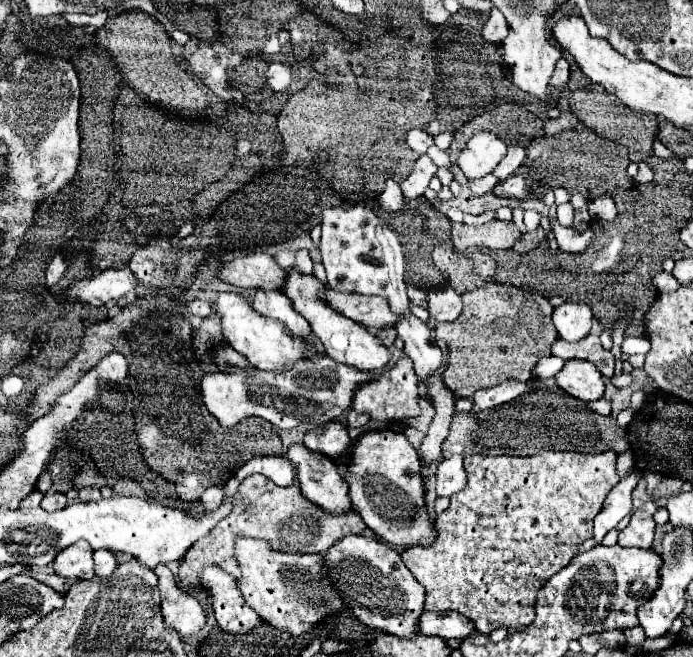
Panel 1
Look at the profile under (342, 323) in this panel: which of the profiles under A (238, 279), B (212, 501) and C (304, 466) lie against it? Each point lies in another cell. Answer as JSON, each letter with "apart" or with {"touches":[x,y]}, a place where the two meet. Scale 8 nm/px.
{"A":{"touches":[285,280]},"B":"apart","C":"apart"}

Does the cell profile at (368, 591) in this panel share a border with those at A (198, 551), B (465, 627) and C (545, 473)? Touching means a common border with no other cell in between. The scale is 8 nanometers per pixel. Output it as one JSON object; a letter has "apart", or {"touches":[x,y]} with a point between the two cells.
{"A":{"touches":[340,540]},"B":{"touches":[419,621]},"C":{"touches":[415,580]}}

